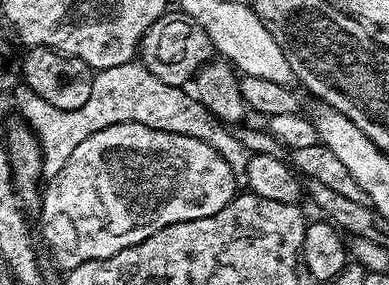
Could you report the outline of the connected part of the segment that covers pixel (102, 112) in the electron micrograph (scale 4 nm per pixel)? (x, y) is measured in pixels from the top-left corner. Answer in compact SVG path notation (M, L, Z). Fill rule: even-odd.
M139 60L98 71L93 80L93 92L89 92L89 100L85 100L85 104L76 110L53 108L53 104L33 93L28 93L26 97L27 103L23 106L23 114L27 117L25 122L34 130L39 147L43 149L43 172L47 176L59 174L69 156L73 156L73 148L77 148L81 140L93 136L93 132L101 132L101 128L136 122L174 134L189 134L196 129L195 118L208 117L207 107L199 103L198 98L186 89L170 87L157 80Z

